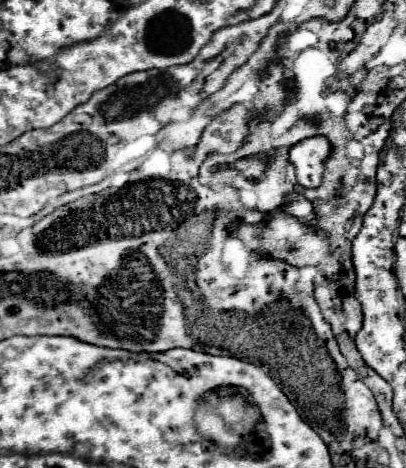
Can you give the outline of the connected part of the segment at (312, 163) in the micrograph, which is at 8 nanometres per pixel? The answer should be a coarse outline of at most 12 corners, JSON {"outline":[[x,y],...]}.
{"outline":[[324,137],[290,151],[302,187],[318,187],[330,153]]}

